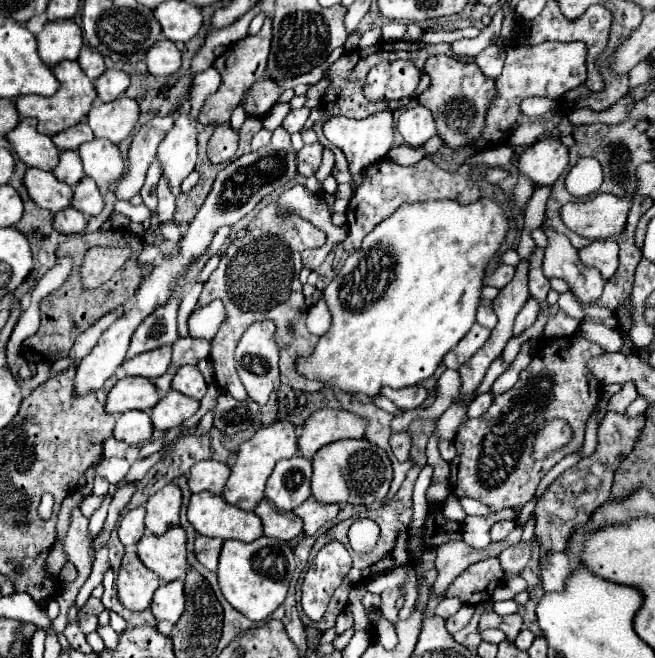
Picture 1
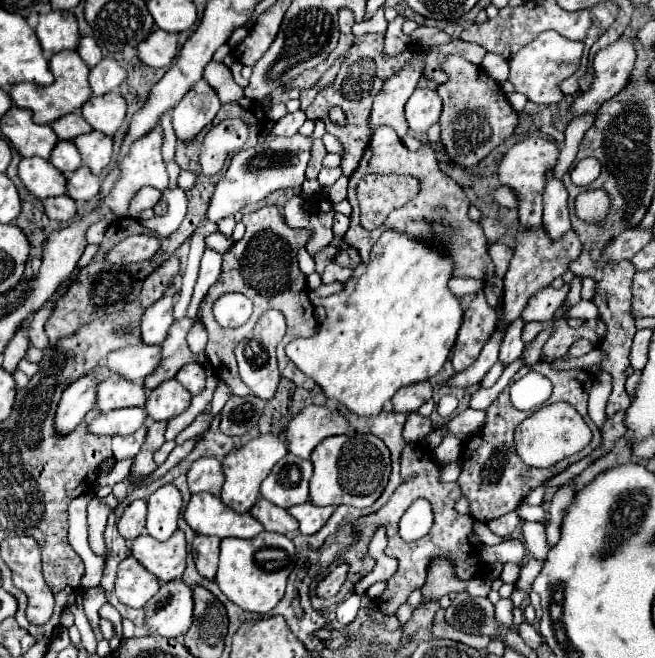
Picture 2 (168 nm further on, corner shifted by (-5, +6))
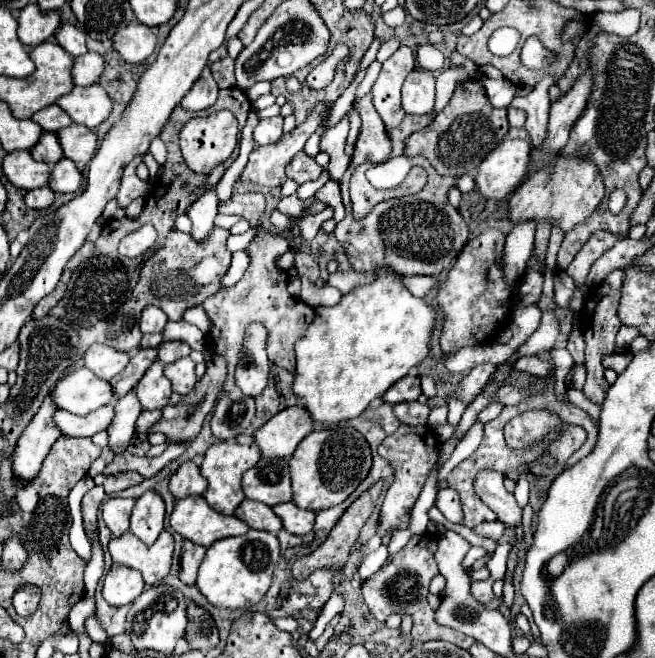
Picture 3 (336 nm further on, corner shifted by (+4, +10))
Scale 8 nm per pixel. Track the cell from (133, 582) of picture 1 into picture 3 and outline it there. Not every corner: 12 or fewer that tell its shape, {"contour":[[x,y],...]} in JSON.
{"contour":[[112,564],[102,598],[124,606],[144,590],[140,572]]}

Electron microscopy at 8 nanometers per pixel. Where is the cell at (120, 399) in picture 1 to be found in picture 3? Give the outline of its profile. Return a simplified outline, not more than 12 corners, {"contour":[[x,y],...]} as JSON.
{"contour":[[78,368],[50,390],[56,408],[88,414],[114,404],[112,388]]}

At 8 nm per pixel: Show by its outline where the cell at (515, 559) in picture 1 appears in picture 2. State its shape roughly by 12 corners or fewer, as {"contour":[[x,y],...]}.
{"contour":[[503,564],[501,580],[515,584],[521,572],[519,564]]}

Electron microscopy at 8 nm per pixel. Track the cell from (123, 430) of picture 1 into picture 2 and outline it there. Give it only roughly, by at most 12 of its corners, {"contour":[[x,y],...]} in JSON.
{"contour":[[143,408],[111,410],[89,432],[129,436],[145,424]]}

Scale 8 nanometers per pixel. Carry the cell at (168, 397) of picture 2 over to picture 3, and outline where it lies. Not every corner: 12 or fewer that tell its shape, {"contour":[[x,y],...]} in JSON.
{"contour":[[154,362],[136,384],[144,410],[164,408],[172,386]]}

